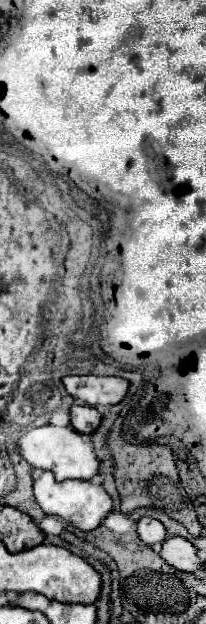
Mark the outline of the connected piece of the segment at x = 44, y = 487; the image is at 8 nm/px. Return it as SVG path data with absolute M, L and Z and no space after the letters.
M44 472L34 480L34 498L46 514L60 516L64 522L76 526L78 530L90 532L100 526L104 516L112 510L112 500L100 484L92 484L88 480L64 480L56 482L52 472Z

